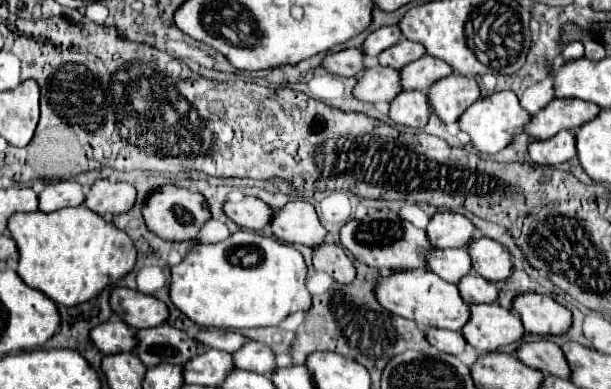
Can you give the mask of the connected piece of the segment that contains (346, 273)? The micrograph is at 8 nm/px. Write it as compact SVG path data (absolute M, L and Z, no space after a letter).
M325 241L325 243L317 245L317 247L313 247L311 259L313 259L313 267L317 271L325 271L335 281L339 281L339 283L353 281L355 267L353 267L353 263L347 257L343 247L335 245L331 241Z

